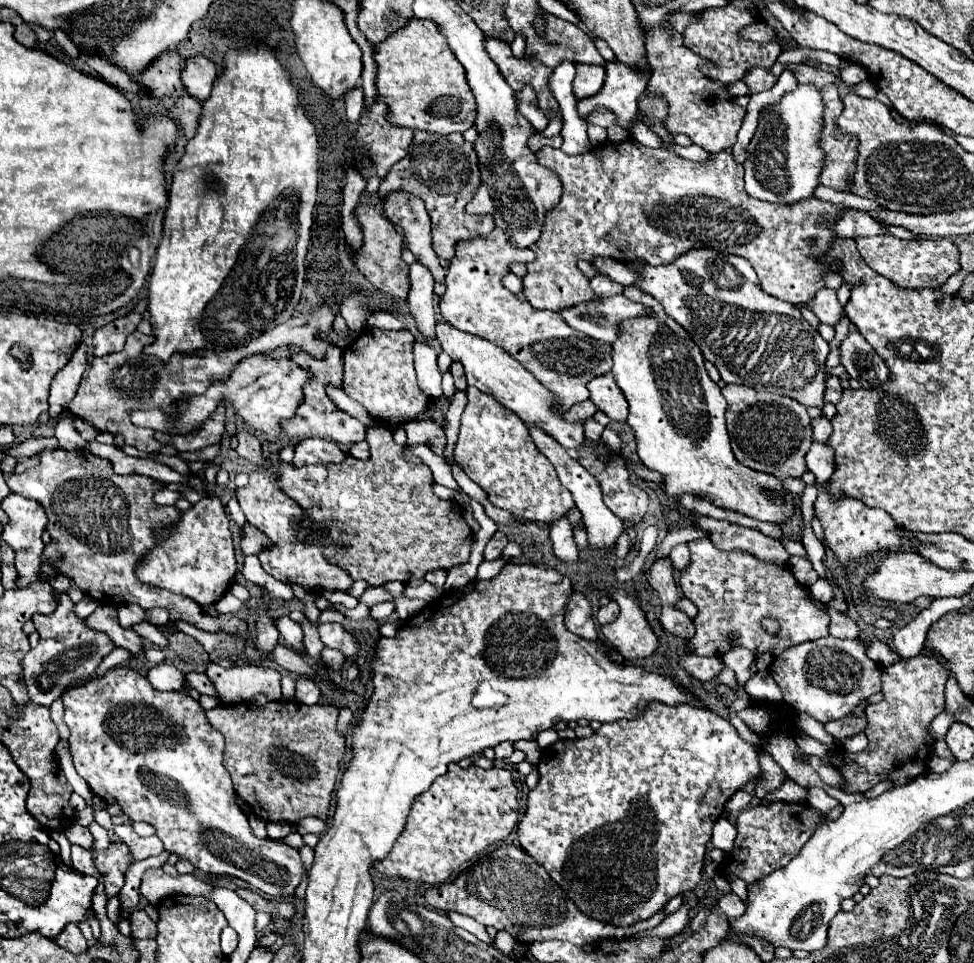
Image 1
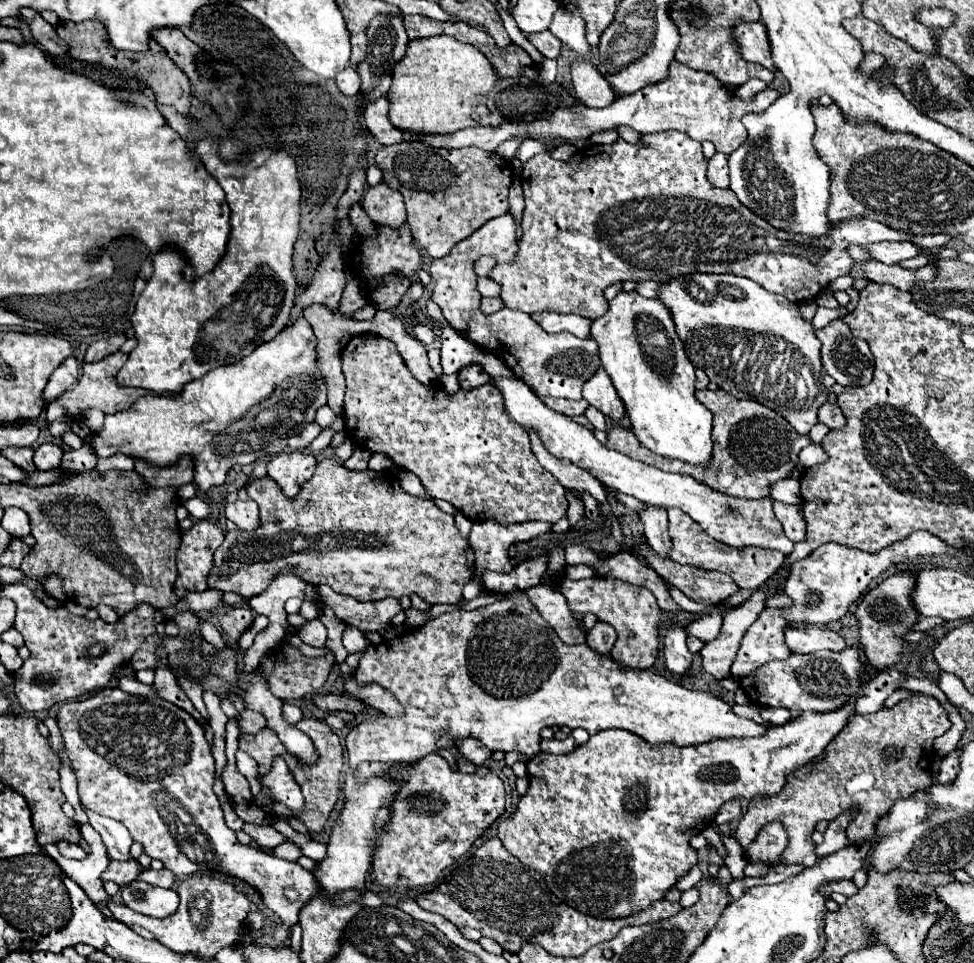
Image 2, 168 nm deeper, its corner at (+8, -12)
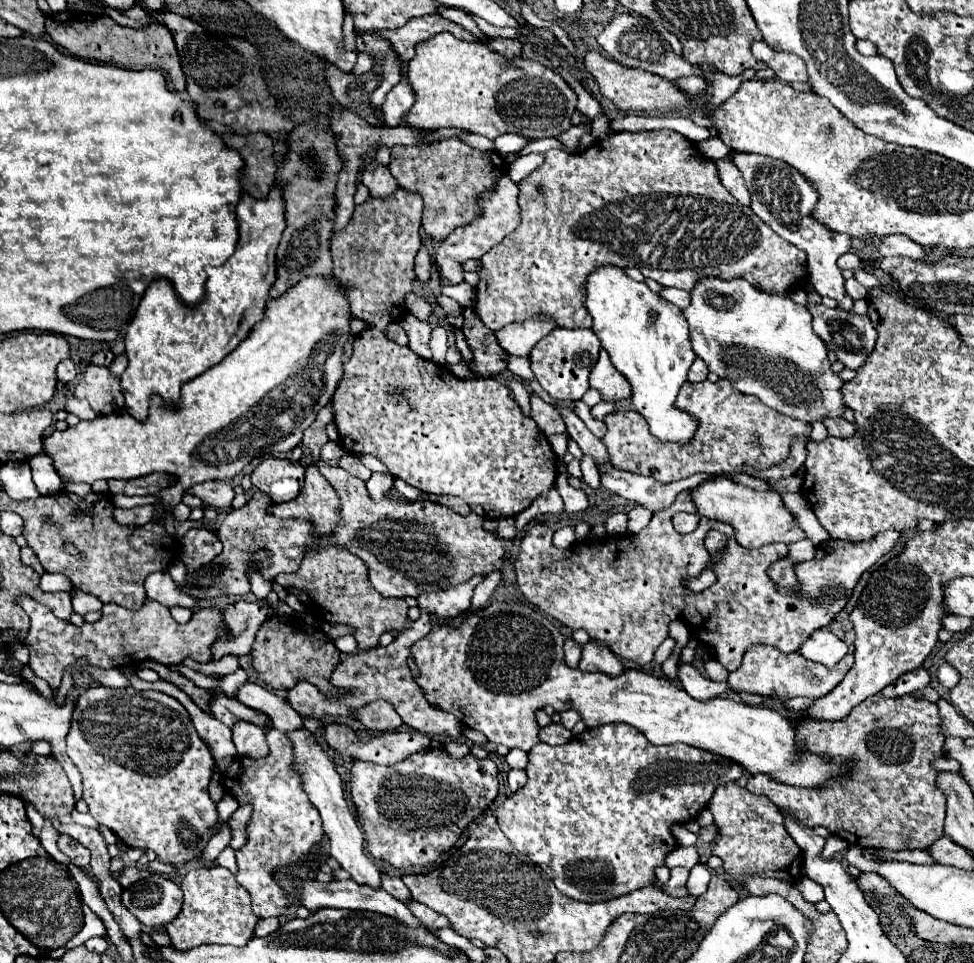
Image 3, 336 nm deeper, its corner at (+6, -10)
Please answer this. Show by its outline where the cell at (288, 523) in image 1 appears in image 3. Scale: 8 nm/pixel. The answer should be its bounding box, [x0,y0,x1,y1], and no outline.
[188,482,234,510]

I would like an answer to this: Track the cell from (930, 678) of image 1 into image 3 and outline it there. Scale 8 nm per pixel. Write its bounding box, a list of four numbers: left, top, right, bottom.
[748,694,946,850]

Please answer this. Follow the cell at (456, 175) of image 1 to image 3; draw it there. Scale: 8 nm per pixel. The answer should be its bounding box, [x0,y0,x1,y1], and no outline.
[388,138,504,242]

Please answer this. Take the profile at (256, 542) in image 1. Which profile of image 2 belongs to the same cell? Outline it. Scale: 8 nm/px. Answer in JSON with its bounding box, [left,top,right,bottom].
[208,458,474,604]

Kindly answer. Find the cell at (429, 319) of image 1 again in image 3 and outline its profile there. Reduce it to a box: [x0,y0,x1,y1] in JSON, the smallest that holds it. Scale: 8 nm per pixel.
[416,246,432,282]

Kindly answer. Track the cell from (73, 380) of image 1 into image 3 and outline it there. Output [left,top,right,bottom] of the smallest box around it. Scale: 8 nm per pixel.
[58,358,76,384]

